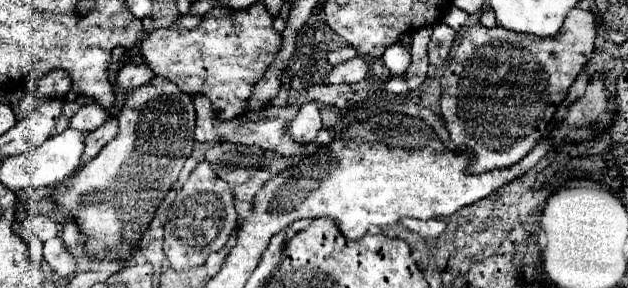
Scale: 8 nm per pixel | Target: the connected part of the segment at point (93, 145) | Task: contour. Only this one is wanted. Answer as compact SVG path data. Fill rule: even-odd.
M108 118L98 130L94 130L94 132L86 138L86 150L84 150L81 165L90 162L116 134L118 134L118 122L116 122L116 118Z

